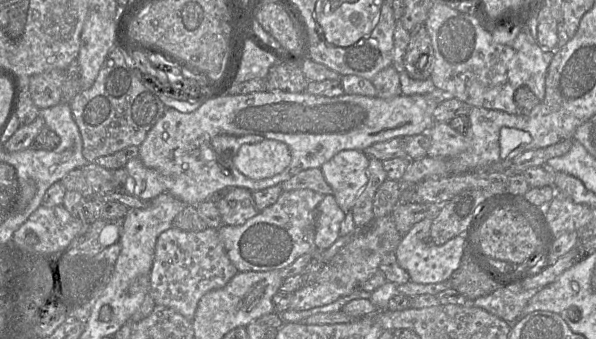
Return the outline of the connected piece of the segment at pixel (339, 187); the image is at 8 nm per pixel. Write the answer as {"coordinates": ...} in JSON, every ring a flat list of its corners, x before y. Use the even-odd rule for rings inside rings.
{"coordinates":[[343,150,320,168,326,182,333,190,339,207,351,211,360,191,368,181,369,157,360,150]]}

